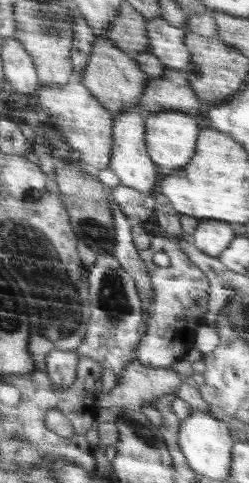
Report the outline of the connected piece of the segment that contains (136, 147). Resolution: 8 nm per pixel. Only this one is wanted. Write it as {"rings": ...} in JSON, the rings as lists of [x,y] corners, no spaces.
{"rings":[[[133,106],[132,108],[124,109],[122,114],[117,114],[113,118],[113,147],[111,148],[111,161],[108,168],[120,179],[121,184],[155,196],[157,194],[157,183],[159,183],[161,174],[147,151],[144,114],[139,107]]]}

